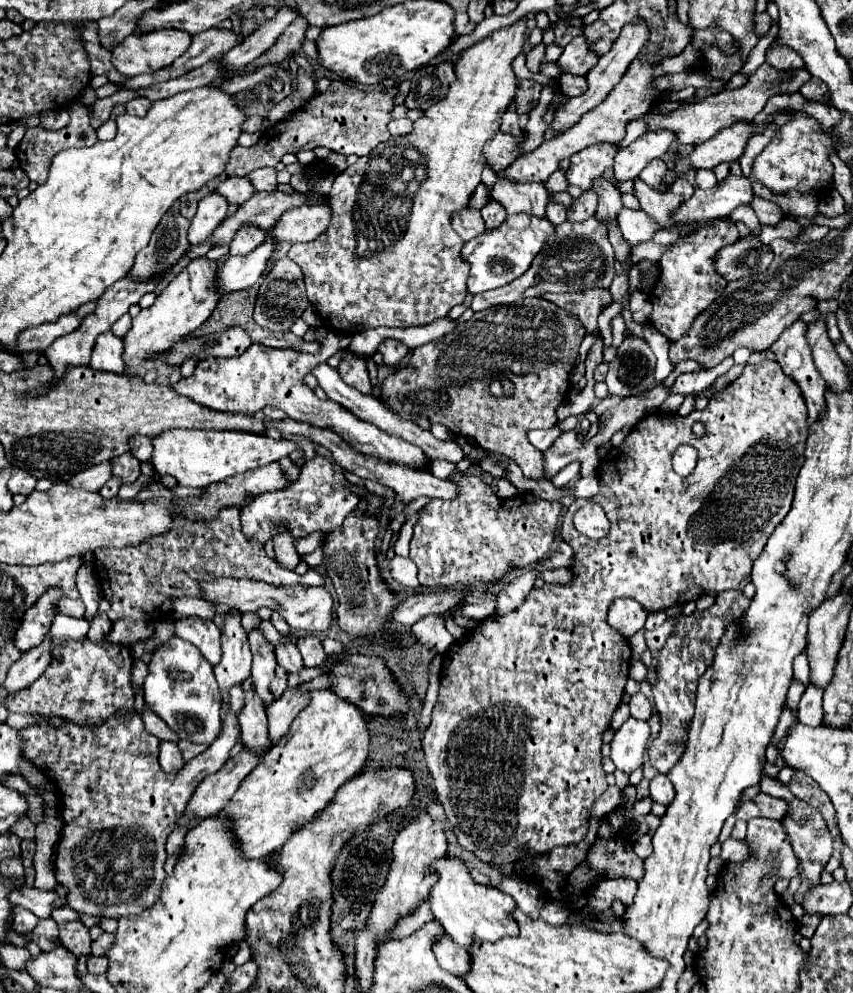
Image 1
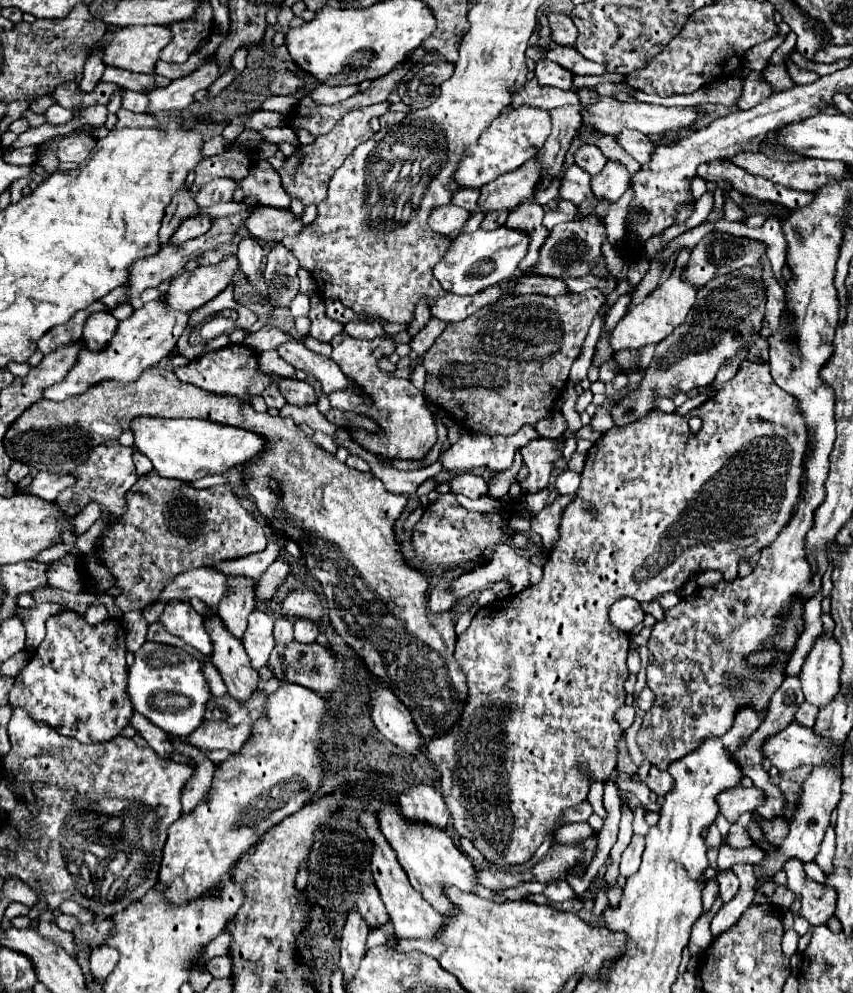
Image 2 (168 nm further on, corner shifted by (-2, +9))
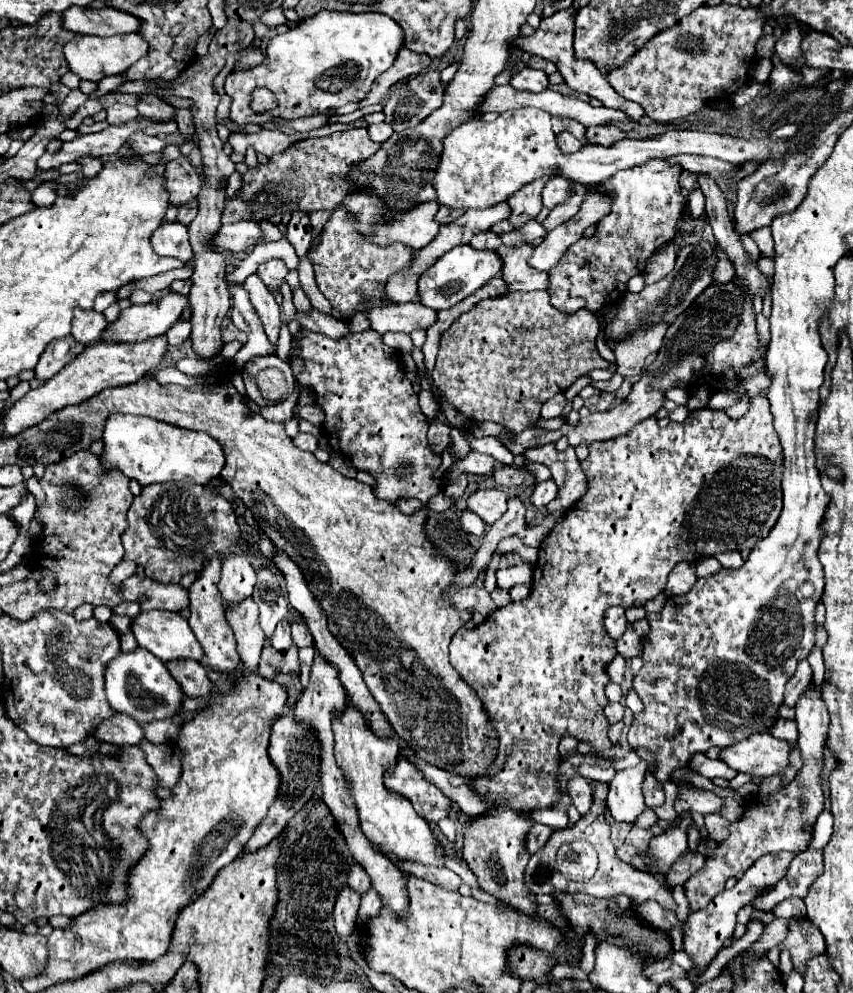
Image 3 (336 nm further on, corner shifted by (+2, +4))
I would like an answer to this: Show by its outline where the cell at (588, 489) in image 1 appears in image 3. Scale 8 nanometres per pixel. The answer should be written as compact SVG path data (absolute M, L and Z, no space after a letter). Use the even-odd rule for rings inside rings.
M548 479L548 481L542 481L536 485L532 497L530 497L530 503L536 505L536 507L544 507L548 505L554 497L558 495L558 485L554 483L554 479Z

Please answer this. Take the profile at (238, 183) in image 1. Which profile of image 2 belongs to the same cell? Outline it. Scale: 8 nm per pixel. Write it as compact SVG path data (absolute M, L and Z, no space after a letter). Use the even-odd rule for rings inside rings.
M218 178L214 182L208 182L206 186L202 186L196 194L196 204L200 208L218 204L218 202L230 202L232 200L232 192L238 188L236 182L226 182L224 178Z

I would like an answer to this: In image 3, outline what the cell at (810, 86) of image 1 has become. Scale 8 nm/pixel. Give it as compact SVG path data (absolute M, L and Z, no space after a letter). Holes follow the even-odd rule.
M764 35L760 41L758 41L758 45L756 45L756 53L758 53L758 57L772 57L774 55L774 43L776 43L776 39L774 39L774 35Z

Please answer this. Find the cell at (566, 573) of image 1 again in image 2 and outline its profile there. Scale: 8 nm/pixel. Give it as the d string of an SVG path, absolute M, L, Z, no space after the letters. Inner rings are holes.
M500 542L496 546L494 558L488 564L474 568L472 572L460 576L452 584L452 590L456 592L458 598L466 598L472 592L482 592L482 590L490 588L494 582L508 580L512 584L512 592L518 594L530 586L528 562L542 568L546 562L546 556L534 554L530 560L524 560L522 554L518 554L510 544Z

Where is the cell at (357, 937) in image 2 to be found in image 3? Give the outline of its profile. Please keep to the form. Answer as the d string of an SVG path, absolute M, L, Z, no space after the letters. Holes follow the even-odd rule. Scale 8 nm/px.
M344 887L334 905L334 927L342 939L346 939L354 931L358 907L360 907L360 897L350 887Z

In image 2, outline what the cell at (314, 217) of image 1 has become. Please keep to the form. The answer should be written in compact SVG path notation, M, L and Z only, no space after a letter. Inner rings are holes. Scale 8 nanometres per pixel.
M258 206L246 218L244 226L248 228L250 238L264 242L280 242L286 236L298 234L304 226L290 210L278 210L270 206Z

